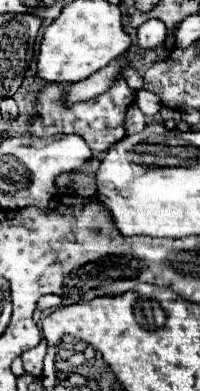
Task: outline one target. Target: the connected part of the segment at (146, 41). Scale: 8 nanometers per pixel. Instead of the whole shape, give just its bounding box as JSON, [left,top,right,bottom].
[137,19,167,51]

